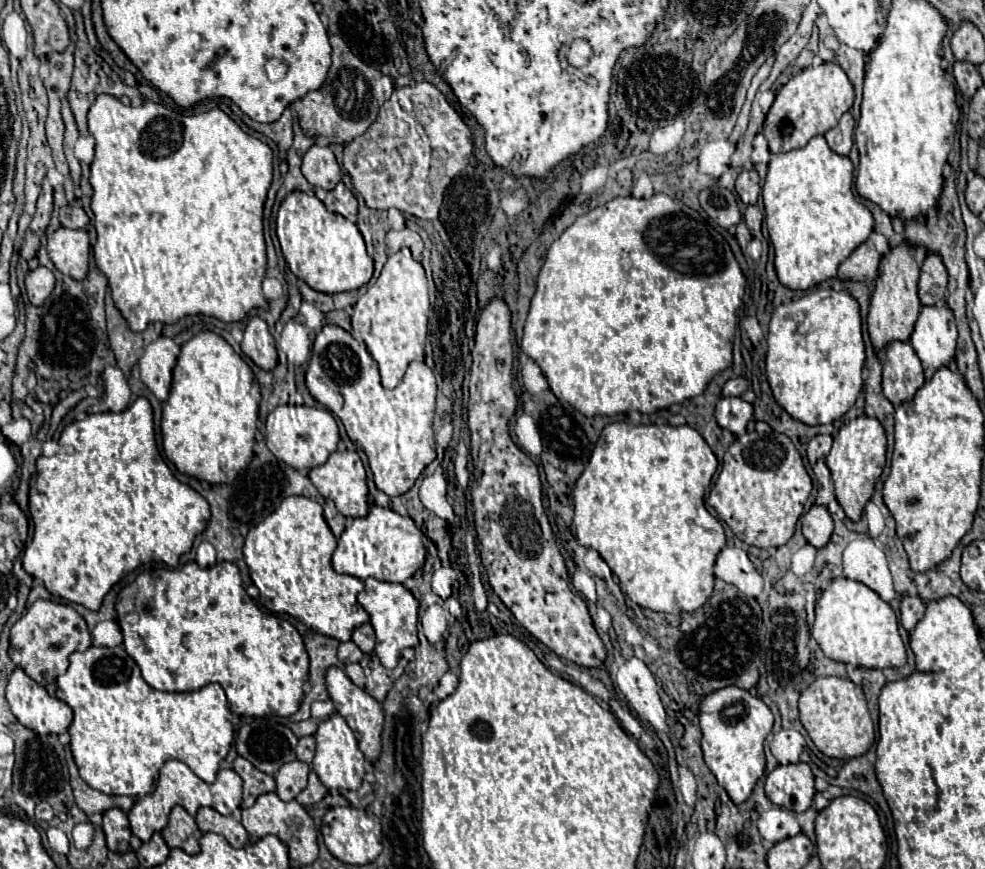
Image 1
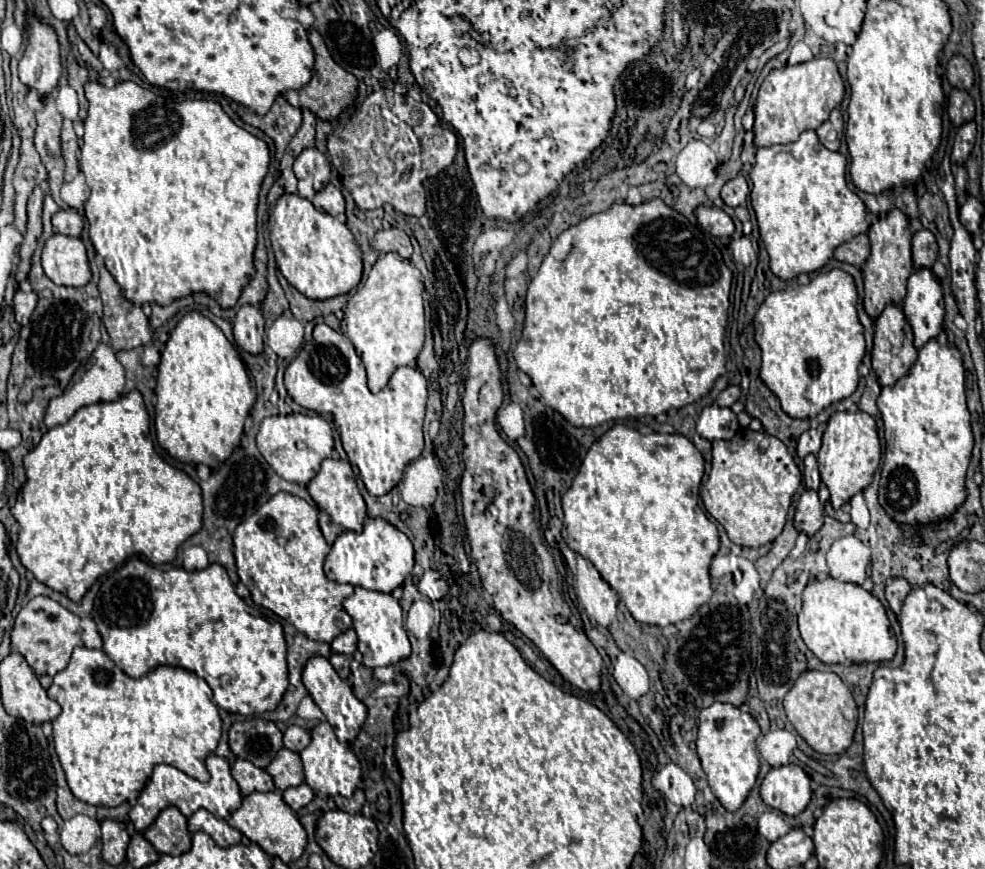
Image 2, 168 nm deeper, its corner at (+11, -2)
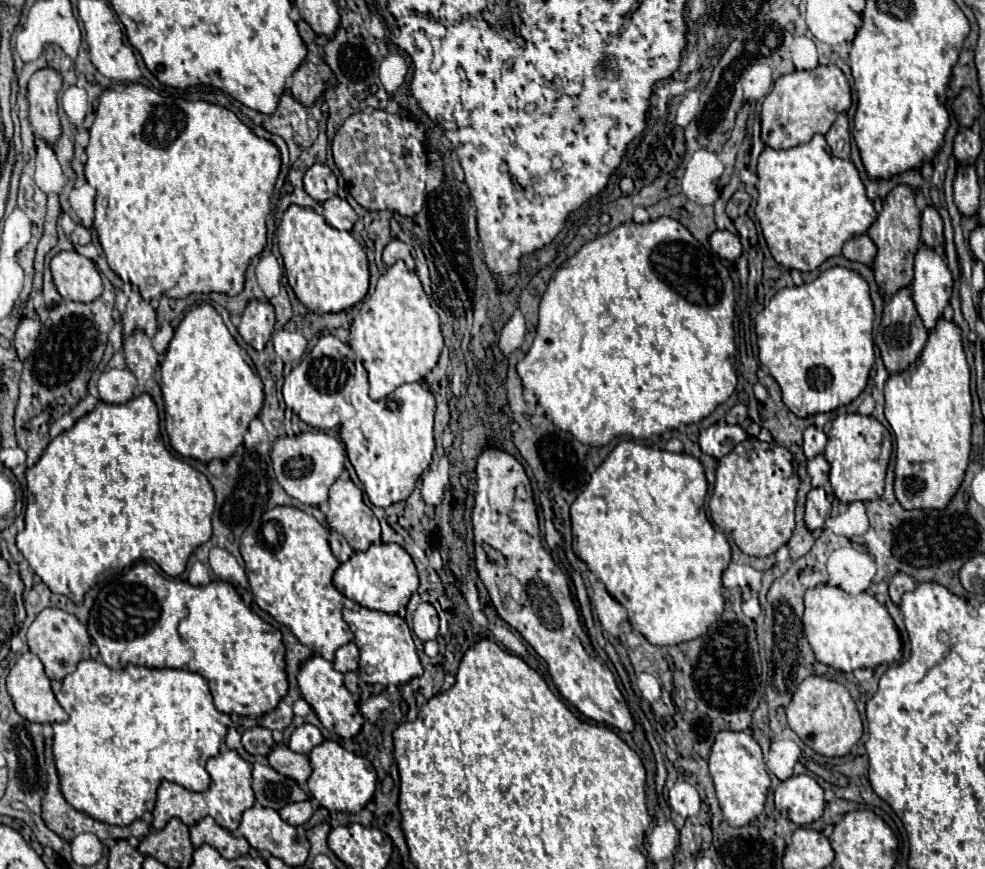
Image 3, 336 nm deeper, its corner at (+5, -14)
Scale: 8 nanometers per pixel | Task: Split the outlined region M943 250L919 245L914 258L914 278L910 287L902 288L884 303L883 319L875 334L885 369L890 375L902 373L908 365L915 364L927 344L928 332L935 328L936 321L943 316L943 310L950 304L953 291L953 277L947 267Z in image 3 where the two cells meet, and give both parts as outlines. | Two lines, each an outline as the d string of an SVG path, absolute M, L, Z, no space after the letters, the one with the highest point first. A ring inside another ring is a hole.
M919 245L914 258L914 278L910 284L915 309L927 329L935 328L936 321L943 316L943 310L950 304L953 291L953 277L947 267L943 250Z
M910 287L899 290L894 296L886 299L884 305L883 319L879 331L875 334L875 342L885 369L890 375L896 375L920 358L920 353L923 353L924 345L927 344L928 332L915 309Z

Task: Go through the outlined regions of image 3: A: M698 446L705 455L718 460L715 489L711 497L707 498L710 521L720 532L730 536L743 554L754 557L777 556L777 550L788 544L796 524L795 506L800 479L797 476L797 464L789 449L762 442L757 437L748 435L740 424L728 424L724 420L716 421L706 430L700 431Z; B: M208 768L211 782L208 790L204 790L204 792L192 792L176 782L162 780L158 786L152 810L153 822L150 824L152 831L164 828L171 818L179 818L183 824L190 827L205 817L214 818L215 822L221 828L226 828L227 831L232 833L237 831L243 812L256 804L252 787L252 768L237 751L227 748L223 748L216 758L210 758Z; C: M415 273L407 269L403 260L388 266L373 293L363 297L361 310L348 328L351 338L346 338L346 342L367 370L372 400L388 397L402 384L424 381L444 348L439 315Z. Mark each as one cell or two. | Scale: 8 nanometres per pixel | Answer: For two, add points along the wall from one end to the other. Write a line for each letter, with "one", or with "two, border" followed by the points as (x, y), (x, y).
A: two, border (748, 435), (733, 447), (718, 460)
B: one
C: one

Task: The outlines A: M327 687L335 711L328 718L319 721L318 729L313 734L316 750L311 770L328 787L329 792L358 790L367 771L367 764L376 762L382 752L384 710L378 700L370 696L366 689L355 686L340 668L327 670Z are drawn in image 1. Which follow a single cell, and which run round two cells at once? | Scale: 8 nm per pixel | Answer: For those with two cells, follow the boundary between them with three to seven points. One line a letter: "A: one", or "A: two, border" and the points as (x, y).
A: two, border (335, 711), (347, 723), (367, 763)

